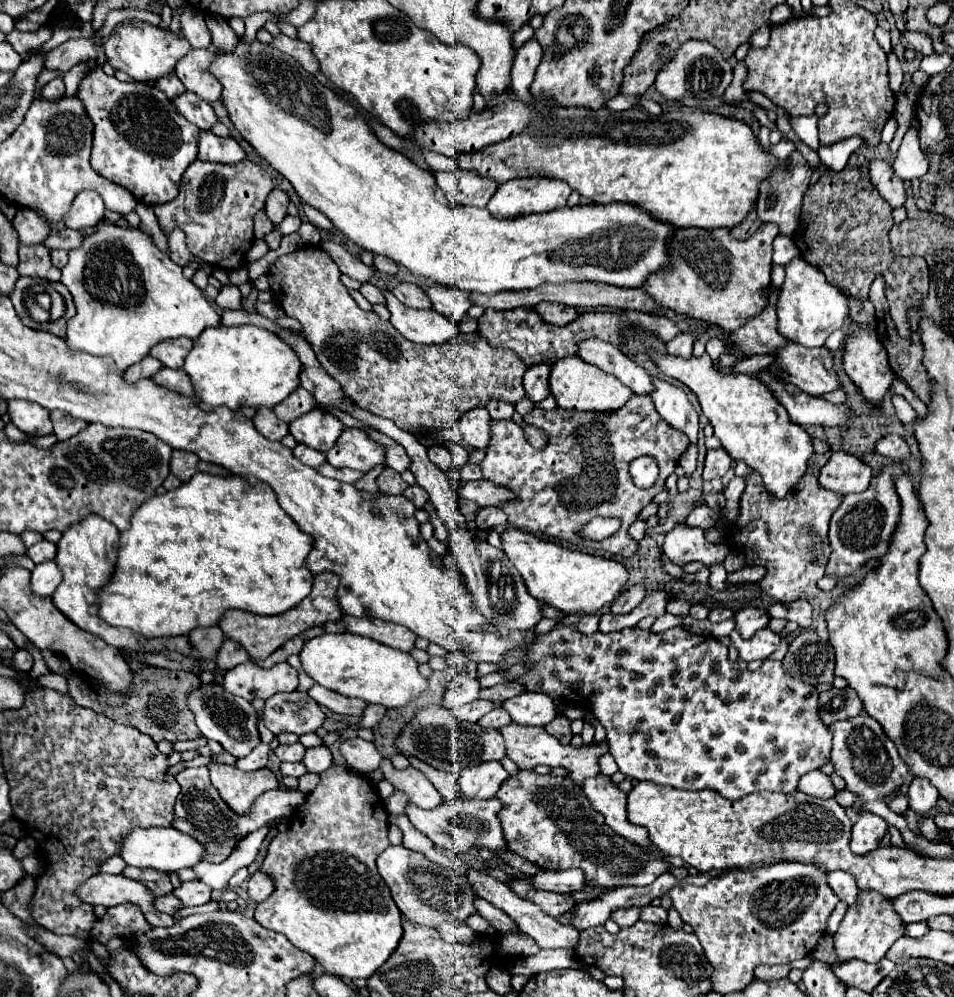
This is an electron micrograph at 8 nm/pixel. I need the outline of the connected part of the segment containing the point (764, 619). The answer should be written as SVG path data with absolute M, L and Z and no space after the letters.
M743 607L741 611L737 611L735 615L735 621L737 621L737 631L745 637L745 639L751 639L755 631L767 627L769 623L769 613L767 609L761 609L761 607Z

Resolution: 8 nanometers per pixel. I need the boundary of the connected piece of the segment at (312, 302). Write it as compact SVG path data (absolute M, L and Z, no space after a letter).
M305 245L305 247L299 247L297 251L293 251L293 253L287 253L287 255L277 257L275 263L269 267L267 277L269 277L269 289L273 291L275 303L283 307L285 315L297 319L297 321L303 325L303 333L305 333L307 341L311 343L311 347L313 347L317 359L321 361L321 365L325 367L325 371L327 371L331 377L335 377L335 379L343 385L343 391L349 393L349 397L355 399L355 403L357 403L359 407L363 407L363 409L367 409L367 411L371 411L371 413L375 413L375 415L379 415L379 417L387 417L387 419L395 421L399 427L403 427L403 429L407 429L407 431L409 431L409 429L417 429L417 427L449 429L449 427L453 427L453 425L459 421L459 417L461 417L463 413L467 413L467 411L473 409L473 407L485 405L489 399L503 399L503 401L509 401L509 403L517 403L517 401L523 399L523 395L525 395L525 391L523 391L523 373L527 371L527 365L521 361L521 357L519 357L515 351L505 349L505 347L491 347L491 345L487 343L487 339L481 337L479 333L457 333L455 337L451 337L451 341L447 341L447 343L443 343L443 345L415 345L415 343L407 341L403 335L399 335L399 333L395 331L395 327L393 327L389 321L381 321L379 315L367 313L367 311L359 309L359 305L357 305L357 303L353 301L353 297L349 295L349 289L347 289L347 287L341 283L341 279L339 279L339 277L341 277L339 267L331 261L331 257L327 257L325 251L321 251L321 249L315 247L315 245Z

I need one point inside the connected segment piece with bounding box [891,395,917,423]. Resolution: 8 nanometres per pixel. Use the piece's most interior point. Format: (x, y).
(905, 412)

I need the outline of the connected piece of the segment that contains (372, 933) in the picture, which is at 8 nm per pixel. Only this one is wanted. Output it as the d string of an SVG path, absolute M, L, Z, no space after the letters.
M331 765L331 769L321 773L321 781L309 793L303 809L291 815L287 831L277 833L269 843L261 871L273 879L275 891L257 905L255 921L271 931L283 933L297 949L313 955L331 975L345 979L371 977L389 959L403 935L399 907L391 899L375 865L377 855L389 847L387 827L385 803L371 781L355 771Z

